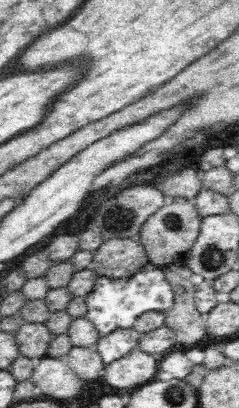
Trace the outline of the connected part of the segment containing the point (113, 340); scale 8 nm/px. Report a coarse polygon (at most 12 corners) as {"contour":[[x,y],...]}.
{"contour":[[133,327],[101,336],[97,351],[105,364],[138,348],[143,333]]}

